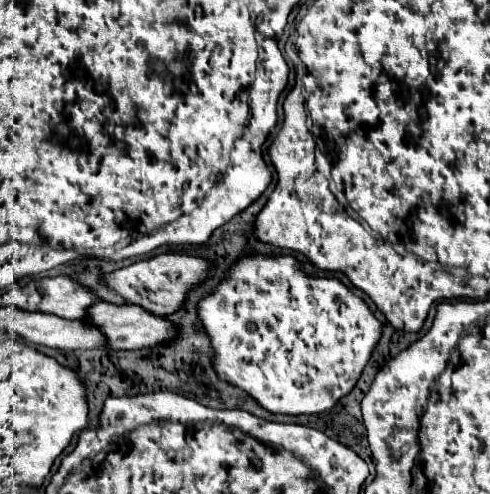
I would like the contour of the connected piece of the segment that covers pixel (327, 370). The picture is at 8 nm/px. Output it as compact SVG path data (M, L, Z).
M254 255L254 257L244 257L240 261L236 261L230 271L228 277L218 285L218 289L204 297L200 301L198 307L198 315L206 327L206 333L210 335L212 341L212 349L216 351L214 357L214 369L218 373L220 379L240 387L242 391L246 391L248 395L252 395L264 409L268 409L270 413L286 413L286 415L312 415L312 413L322 413L328 411L336 405L336 401L344 395L348 395L352 391L352 387L356 385L356 379L360 377L360 371L364 369L364 365L368 363L368 355L372 355L372 347L376 347L378 339L380 339L380 323L378 319L372 315L372 311L366 307L366 303L360 297L354 297L352 291L348 291L338 279L334 277L310 277L306 273L300 271L300 263L290 257L290 255L282 255L282 257L262 257L262 255Z

